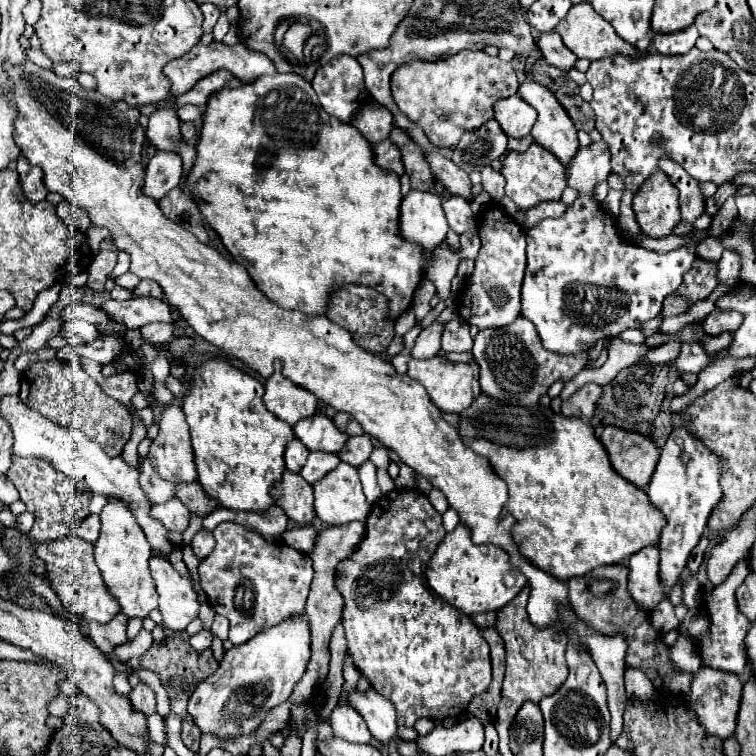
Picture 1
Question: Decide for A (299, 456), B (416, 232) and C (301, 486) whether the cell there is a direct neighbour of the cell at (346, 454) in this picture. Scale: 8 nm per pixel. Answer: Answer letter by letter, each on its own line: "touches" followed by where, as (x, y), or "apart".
A: apart
B: apart
C: apart

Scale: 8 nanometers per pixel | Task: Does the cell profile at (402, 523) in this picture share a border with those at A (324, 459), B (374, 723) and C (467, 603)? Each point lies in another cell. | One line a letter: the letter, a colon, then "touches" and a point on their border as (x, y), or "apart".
A: apart
B: touches (390, 701)
C: touches (436, 592)

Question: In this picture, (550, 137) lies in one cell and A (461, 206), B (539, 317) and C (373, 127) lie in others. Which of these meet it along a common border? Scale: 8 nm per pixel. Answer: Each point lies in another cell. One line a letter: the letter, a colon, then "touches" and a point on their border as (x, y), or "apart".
A: apart
B: touches (572, 156)
C: apart

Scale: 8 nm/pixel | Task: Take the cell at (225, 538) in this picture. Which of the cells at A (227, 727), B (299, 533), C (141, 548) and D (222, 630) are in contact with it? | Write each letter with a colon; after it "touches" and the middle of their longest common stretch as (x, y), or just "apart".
A: touches (269, 627)
B: touches (294, 548)
C: apart
D: touches (227, 620)

